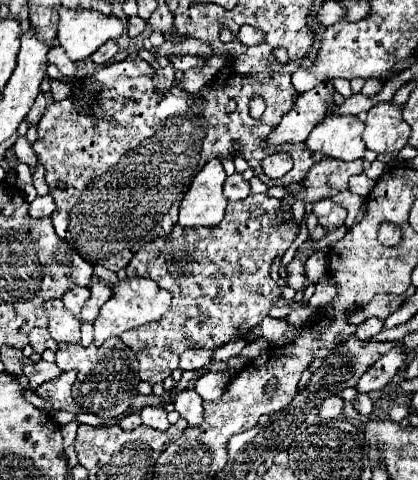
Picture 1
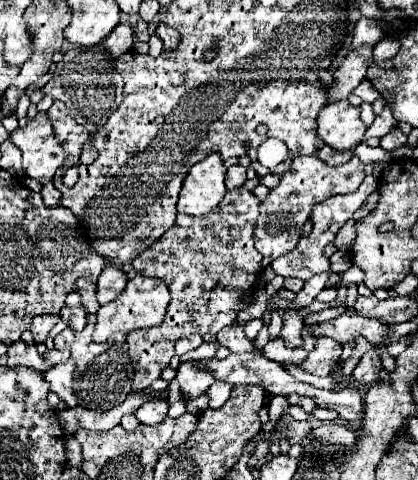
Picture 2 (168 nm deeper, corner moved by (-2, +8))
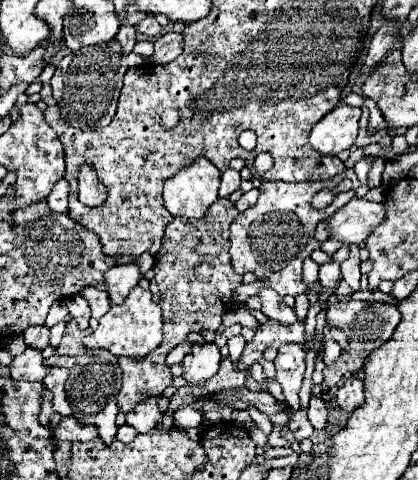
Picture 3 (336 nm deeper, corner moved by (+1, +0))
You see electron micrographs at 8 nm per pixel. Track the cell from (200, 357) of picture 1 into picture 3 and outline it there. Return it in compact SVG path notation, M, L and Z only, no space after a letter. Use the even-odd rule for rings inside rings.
M188 340L180 342L180 344L166 356L166 364L168 364L168 366L172 366L172 364L180 364L180 362L184 360L184 356L186 356L190 350L192 350L192 342L188 342Z

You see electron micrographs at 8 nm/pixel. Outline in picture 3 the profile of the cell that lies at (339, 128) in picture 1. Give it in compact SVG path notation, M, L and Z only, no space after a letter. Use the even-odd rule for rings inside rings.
M336 106L312 128L310 146L320 154L340 154L350 148L358 136L360 114L360 108Z

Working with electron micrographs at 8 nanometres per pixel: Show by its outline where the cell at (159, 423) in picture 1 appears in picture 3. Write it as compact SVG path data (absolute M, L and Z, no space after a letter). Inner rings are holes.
M162 396L144 400L132 412L126 414L126 424L136 428L136 432L152 432L166 414L166 410L168 410L168 400Z

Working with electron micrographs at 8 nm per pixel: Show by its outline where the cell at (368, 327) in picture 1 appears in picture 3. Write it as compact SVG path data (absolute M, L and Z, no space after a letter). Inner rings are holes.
M348 300L348 302L338 302L334 306L328 308L326 320L330 322L330 326L340 326L348 338L350 338L350 350L346 352L346 360L336 360L332 366L324 368L324 384L328 388L336 386L338 380L346 374L346 372L358 372L362 370L362 364L366 360L366 356L380 348L386 340L390 340L392 332L396 330L398 322L400 322L400 312L394 304L372 304L372 302L356 302L356 300Z

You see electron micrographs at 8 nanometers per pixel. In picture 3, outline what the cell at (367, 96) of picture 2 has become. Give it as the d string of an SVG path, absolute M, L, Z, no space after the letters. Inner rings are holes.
M364 98L364 106L368 106L368 110L370 110L368 132L376 132L376 130L384 130L384 128L388 128L384 116L380 116L380 108L376 108L376 104L372 104L372 100Z

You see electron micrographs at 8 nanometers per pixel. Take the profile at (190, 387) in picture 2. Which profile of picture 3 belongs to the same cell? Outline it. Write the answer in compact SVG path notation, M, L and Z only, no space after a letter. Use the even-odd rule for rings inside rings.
M194 344L190 354L182 360L182 378L190 384L196 386L200 382L210 380L218 368L220 368L220 350L216 344Z

